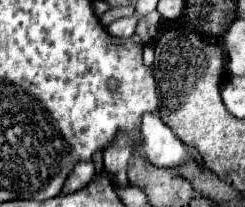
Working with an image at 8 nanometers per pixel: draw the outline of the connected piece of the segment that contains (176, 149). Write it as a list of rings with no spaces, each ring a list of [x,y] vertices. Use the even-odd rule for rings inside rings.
[[[144,114],[142,118],[142,154],[160,168],[172,168],[186,164],[190,158],[188,146],[182,144],[176,134],[158,118],[158,114]]]

